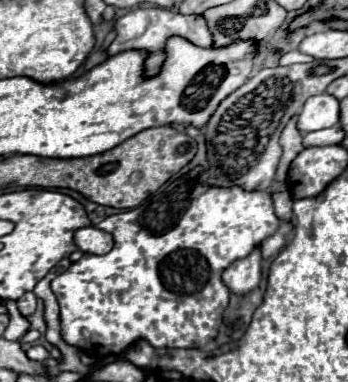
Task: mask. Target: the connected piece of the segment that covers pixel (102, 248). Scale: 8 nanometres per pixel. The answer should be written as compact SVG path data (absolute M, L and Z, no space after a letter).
M95 226L79 228L73 238L77 248L87 254L107 254L113 248L113 236Z

